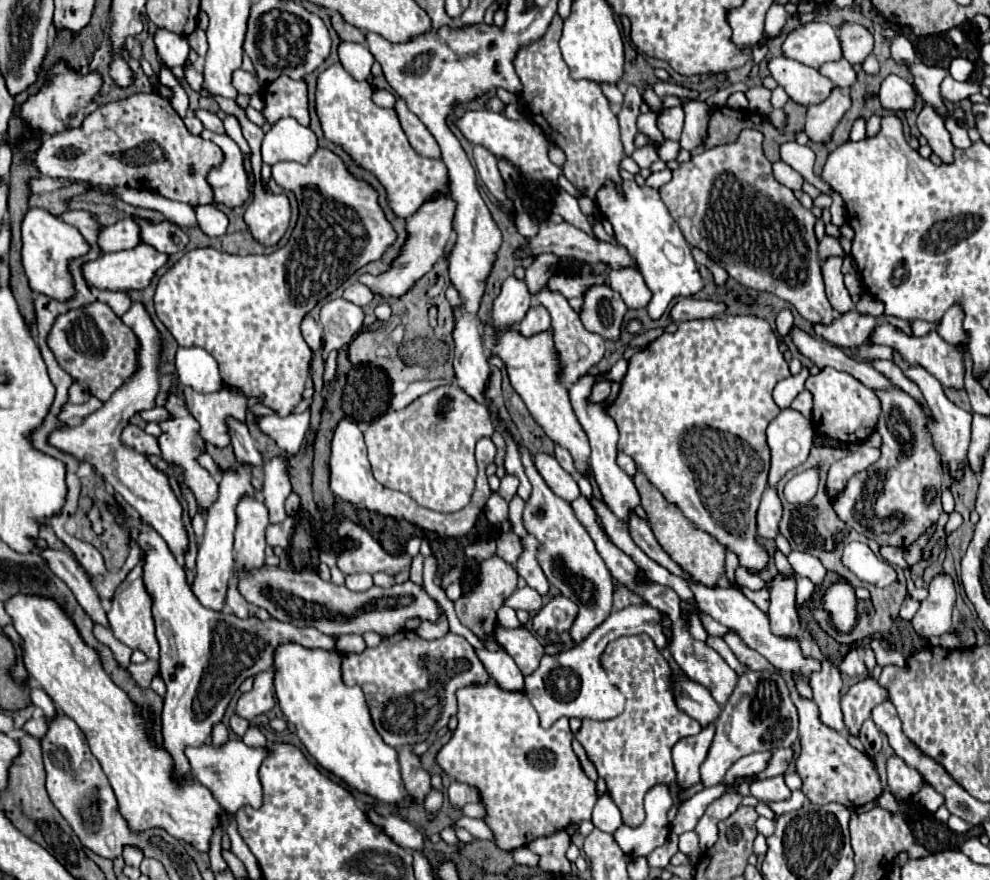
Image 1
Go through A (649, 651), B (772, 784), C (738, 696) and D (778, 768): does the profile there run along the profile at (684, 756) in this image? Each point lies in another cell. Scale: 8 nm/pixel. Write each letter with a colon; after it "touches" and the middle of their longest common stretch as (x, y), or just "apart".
A: touches (674, 746)
B: apart
C: touches (707, 752)
D: apart

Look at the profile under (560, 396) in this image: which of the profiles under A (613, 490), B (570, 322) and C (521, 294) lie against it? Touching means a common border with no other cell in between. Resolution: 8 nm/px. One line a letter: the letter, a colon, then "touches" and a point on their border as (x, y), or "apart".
A: touches (583, 429)
B: touches (556, 360)
C: touches (500, 330)

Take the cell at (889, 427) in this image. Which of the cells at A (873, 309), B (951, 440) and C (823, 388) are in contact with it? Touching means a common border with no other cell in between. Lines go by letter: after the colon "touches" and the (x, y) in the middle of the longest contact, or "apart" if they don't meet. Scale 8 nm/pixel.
A: apart
B: touches (933, 443)
C: touches (881, 410)

